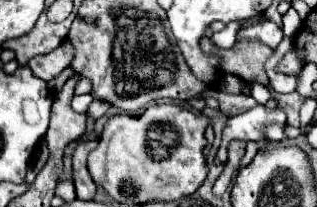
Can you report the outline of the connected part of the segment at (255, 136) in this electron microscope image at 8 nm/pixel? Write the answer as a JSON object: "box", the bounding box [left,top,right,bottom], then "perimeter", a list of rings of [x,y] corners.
{"box":[217,106,287,164],"perimeter":[[[255,106],[243,114],[231,116],[225,122],[217,158],[225,164],[227,154],[229,154],[227,148],[233,140],[241,140],[241,142],[265,140],[265,132],[261,132],[261,128],[265,128],[265,124],[285,124],[285,122],[287,122],[287,116],[283,110],[265,110],[263,106]]]}

